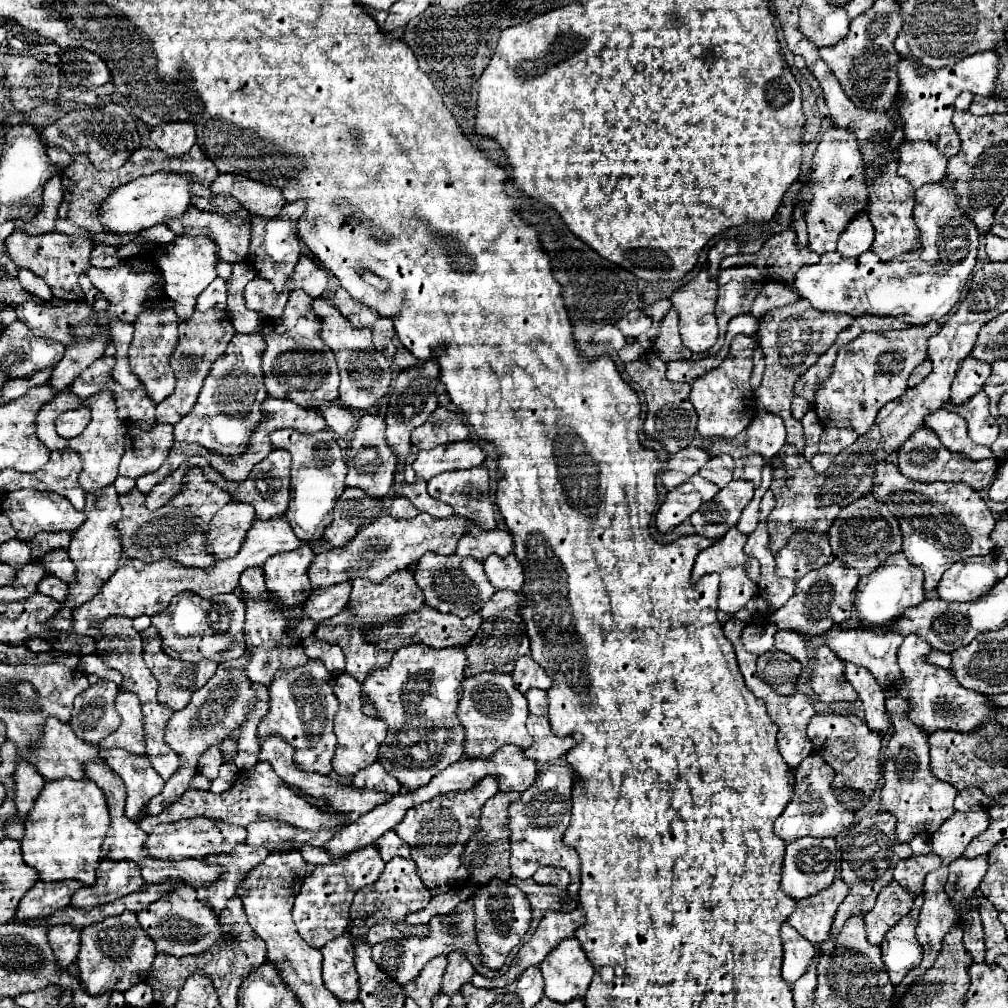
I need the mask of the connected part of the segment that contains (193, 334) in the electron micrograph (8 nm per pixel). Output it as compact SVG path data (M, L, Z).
M218 317L214 321L190 319L186 323L180 323L178 329L180 329L180 341L174 351L174 359L170 359L178 383L176 383L174 393L156 407L156 421L170 423L170 425L176 425L184 415L188 415L192 411L212 363L226 351L226 345L230 343L230 339L236 333L232 323L226 317Z

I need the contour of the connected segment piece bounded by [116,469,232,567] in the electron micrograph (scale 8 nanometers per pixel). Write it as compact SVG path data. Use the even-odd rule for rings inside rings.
M192 469L186 479L188 483L184 491L176 495L166 507L160 507L156 511L150 511L144 505L144 495L138 489L132 489L132 505L122 507L124 515L116 523L116 529L122 535L120 545L124 553L134 553L134 559L140 559L144 563L172 559L186 567L208 567L214 561L210 559L210 555L206 555L206 549L202 547L202 539L206 539L206 527L210 519L232 497L226 491L222 493L218 485L206 481L200 469Z

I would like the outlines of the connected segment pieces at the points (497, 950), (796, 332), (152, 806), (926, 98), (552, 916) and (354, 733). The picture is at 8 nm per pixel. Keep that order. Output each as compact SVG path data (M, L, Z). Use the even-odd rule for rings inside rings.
M500 879L490 881L488 885L482 885L476 889L474 897L474 909L476 909L476 931L478 931L478 947L482 951L480 963L486 969L498 971L508 959L508 953L520 943L520 939L526 935L532 919L530 903L526 903L526 895L514 885L508 885Z
M800 299L798 303L790 307L774 309L766 317L760 319L758 339L762 343L766 369L762 375L762 385L758 387L758 403L764 411L782 417L786 431L788 431L786 441L794 445L798 451L802 451L804 447L804 431L802 431L800 421L796 421L790 413L790 405L794 399L794 383L800 375L808 371L808 367L812 367L818 361L822 353L826 353L834 345L838 333L846 329L852 321L854 317L850 315L818 311L804 299Z
M242 655L242 659L232 659L230 663L218 665L214 677L204 687L194 691L190 703L168 719L164 727L164 743L180 757L180 765L164 783L164 789L144 807L146 815L158 815L170 803L178 801L186 793L190 779L196 775L198 759L204 755L204 751L212 745L220 745L234 727L240 727L240 723L246 721L248 711L254 707L254 689L250 689L252 681L244 673L248 659L248 655Z
M980 51L962 59L960 63L946 65L942 69L920 69L920 63L912 57L900 57L898 61L898 79L900 79L900 95L898 95L898 113L904 125L906 141L930 141L934 143L944 157L952 157L960 151L960 137L952 125L954 99L962 91L992 95L994 83L998 75L998 57L994 51Z
M576 907L574 911L570 911L570 913L556 913L556 911L552 911L552 913L546 913L544 915L544 919L542 919L542 923L538 925L538 929L534 931L534 935L520 947L520 951L518 951L518 955L514 957L514 961L510 963L510 969L502 975L502 977L496 977L496 979L488 979L488 977L484 977L484 975L474 975L472 977L472 985L474 987L480 987L480 989L496 989L496 987L506 987L508 983L512 983L524 969L528 969L528 967L538 967L544 959L546 959L546 955L552 951L552 949L556 949L558 947L558 943L562 943L564 939L568 939L568 937L574 937L574 931L578 929L578 927L582 927L586 923L586 919L584 919L584 911L582 911L582 907Z
M346 673L338 675L334 681L334 695L340 701L340 709L338 709L336 719L334 719L334 733L338 737L338 749L336 749L336 755L332 759L332 767L340 777L352 777L360 769L372 765L378 759L378 749L386 739L388 725L382 719L372 719L372 717L366 717L362 713L360 683L354 677L350 677Z

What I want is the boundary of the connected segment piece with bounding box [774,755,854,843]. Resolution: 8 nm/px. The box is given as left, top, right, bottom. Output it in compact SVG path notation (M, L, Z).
M808 755L796 769L796 787L794 787L794 799L788 803L784 813L774 823L774 833L782 837L786 843L792 843L800 837L836 837L844 829L850 827L854 813L848 811L832 791L832 779L834 769L820 757L820 755Z

